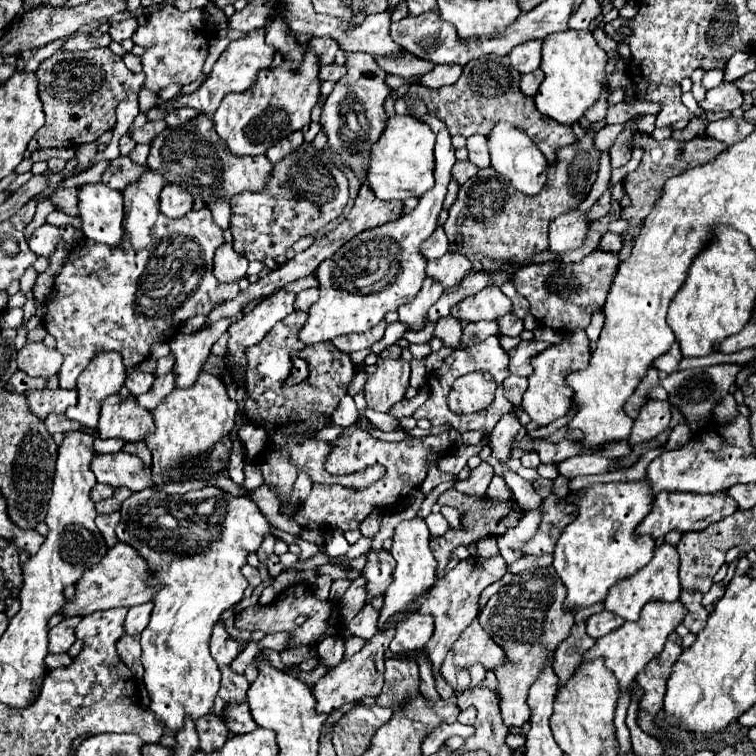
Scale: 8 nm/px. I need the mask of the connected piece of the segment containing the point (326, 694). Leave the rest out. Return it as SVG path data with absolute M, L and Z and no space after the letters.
M398 621L392 623L390 629L386 629L384 633L376 633L356 655L342 661L338 667L330 669L318 683L314 683L312 695L316 699L316 713L330 715L332 711L340 709L344 703L358 703L364 697L380 695L382 685L384 685L384 651L388 649L390 641L394 639L396 625L398 625Z

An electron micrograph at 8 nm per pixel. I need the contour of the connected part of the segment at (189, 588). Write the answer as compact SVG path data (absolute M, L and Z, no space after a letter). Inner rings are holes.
M216 487L188 491L184 495L142 489L132 493L132 497L122 503L120 515L122 521L116 529L118 541L134 547L148 563L152 573L148 585L162 585L162 589L158 589L152 597L154 609L150 623L140 633L142 665L144 683L152 701L150 711L154 711L156 719L162 721L170 731L178 731L184 725L184 717L192 717L196 721L198 717L210 713L214 705L214 697L220 687L220 671L208 649L210 633L220 621L220 615L242 599L248 581L242 577L240 569L246 565L248 553L258 551L264 535L270 533L270 525L250 497L232 497Z

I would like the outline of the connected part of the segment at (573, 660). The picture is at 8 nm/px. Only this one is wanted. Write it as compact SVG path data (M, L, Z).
M584 621L576 623L574 629L570 629L570 637L566 637L566 641L562 641L562 645L558 645L558 649L554 651L554 671L560 683L570 679L570 675L576 671L576 667L584 659L584 653L592 645L594 645L594 639L588 637L584 629Z

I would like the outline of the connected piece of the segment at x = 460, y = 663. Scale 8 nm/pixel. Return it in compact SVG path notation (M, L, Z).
M474 619L472 625L468 625L462 631L462 637L458 637L458 641L452 645L440 671L444 675L452 673L454 677L454 673L474 663L482 663L486 669L494 671L494 667L504 663L504 659L506 659L504 651L490 639L490 635L482 629L478 619Z

